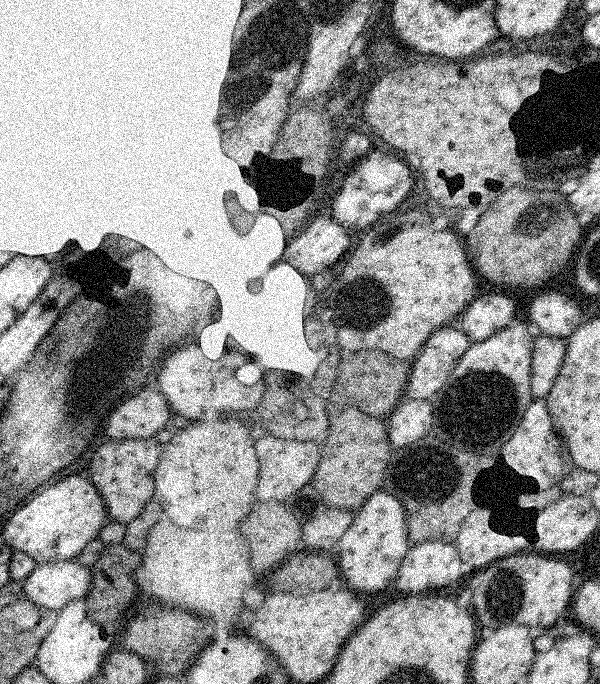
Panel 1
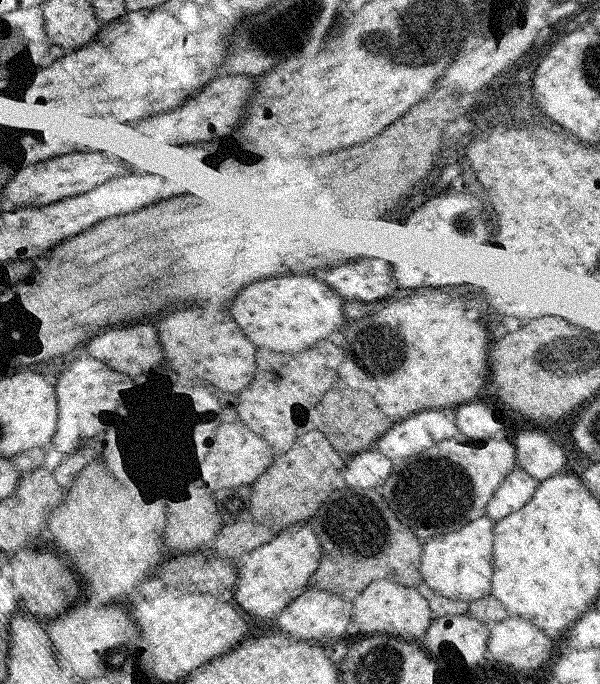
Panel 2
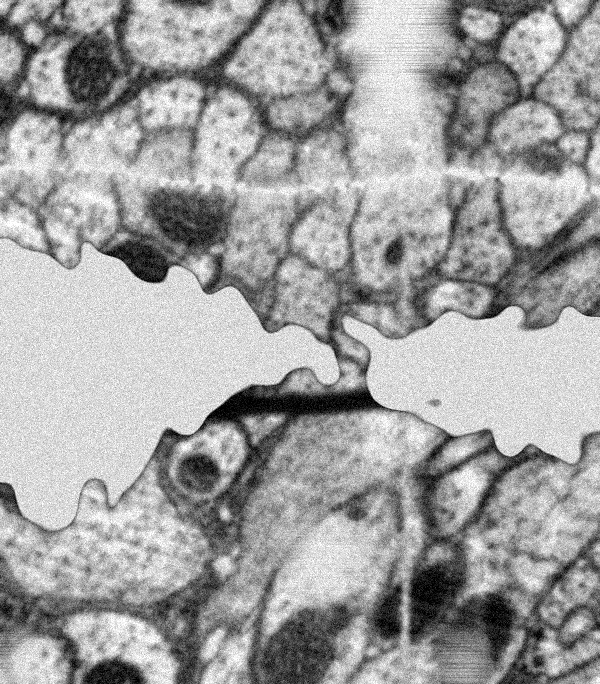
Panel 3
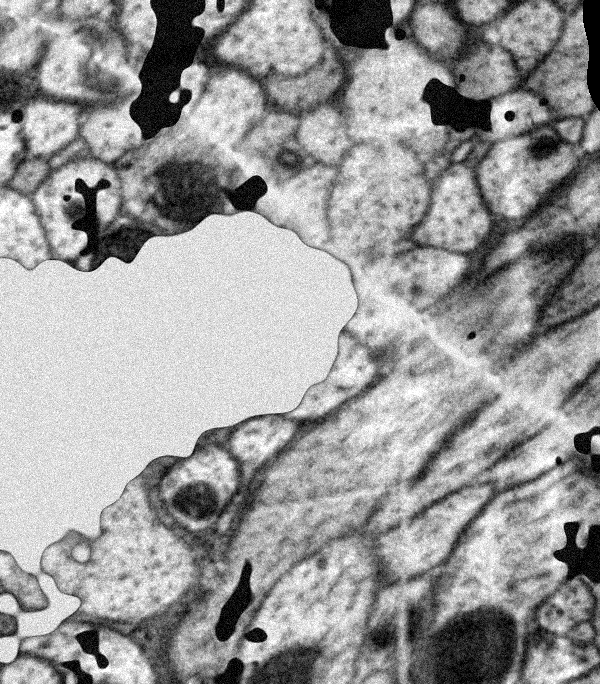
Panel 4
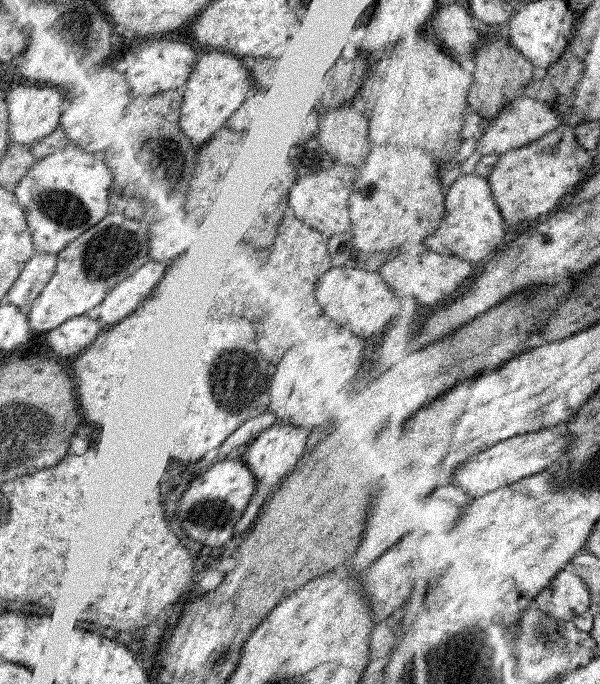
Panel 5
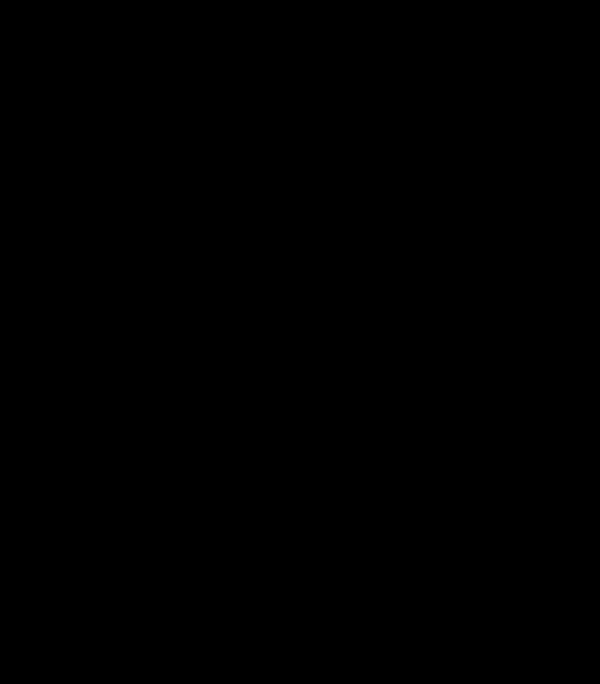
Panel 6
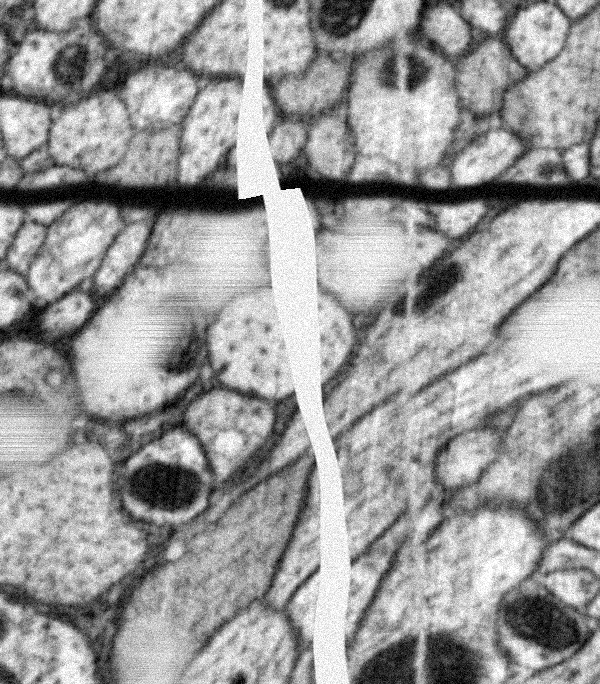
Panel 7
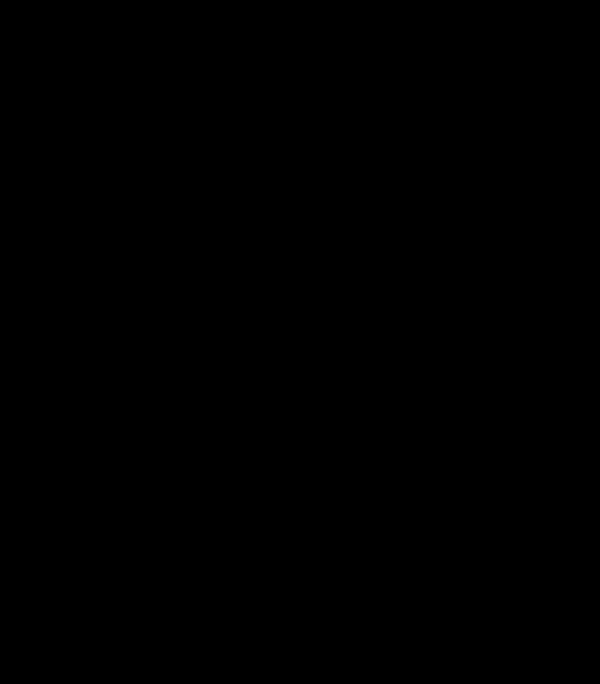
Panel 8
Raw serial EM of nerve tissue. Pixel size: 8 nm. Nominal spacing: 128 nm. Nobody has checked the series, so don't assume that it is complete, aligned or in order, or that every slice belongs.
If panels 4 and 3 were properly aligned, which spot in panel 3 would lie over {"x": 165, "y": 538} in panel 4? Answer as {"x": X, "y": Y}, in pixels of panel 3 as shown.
{"x": 167, "y": 513}

